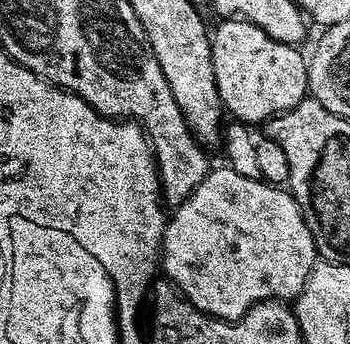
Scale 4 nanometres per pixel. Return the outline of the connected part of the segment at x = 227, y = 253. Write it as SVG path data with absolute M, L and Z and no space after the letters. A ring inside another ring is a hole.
M222 165L216 171L215 168L208 170L205 181L201 181L201 185L197 185L197 189L189 198L183 200L183 204L180 207L176 207L170 212L169 218L166 220L163 228L163 233L169 233L171 243L162 246L169 247L169 251L161 251L162 274L163 271L167 274L164 276L175 284L179 294L183 298L188 299L196 311L201 311L205 315L212 315L214 319L237 320L253 304L262 303L264 299L294 300L301 293L301 289L305 285L305 281L309 277L313 265L317 262L315 242L309 233L309 225L305 221L301 209L295 204L295 199L291 196L290 190L284 189L279 185L264 183L262 179L250 180L248 177L243 177L240 173L235 172L228 165Z

